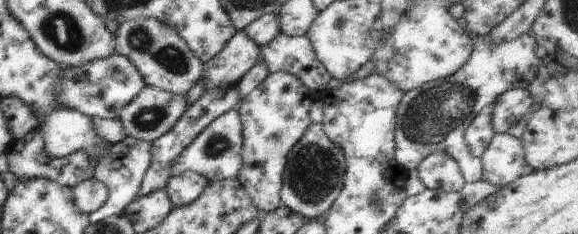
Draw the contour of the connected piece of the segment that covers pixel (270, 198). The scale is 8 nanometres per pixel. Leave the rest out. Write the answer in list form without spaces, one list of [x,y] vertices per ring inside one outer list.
[[[276,71],[269,72],[258,87],[240,99],[236,107],[242,133],[242,169],[236,181],[261,213],[282,206],[279,194],[284,163],[288,151],[311,125],[309,110],[314,101],[312,91],[306,89],[298,77]]]

